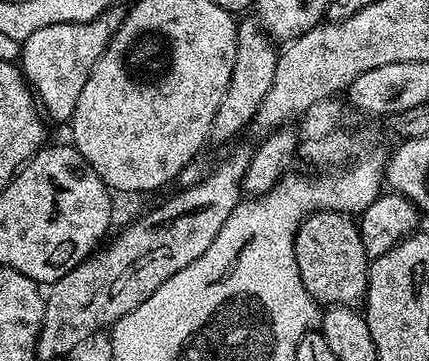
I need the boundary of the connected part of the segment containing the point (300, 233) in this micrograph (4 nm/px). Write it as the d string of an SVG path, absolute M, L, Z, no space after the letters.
M333 209L308 213L295 235L295 258L305 291L309 291L320 306L355 307L366 298L369 259L361 243L359 226L348 214L337 213Z

